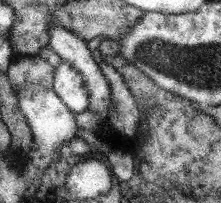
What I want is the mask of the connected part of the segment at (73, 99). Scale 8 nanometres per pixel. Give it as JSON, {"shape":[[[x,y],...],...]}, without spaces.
{"shape":[[[61,61],[54,68],[52,91],[61,102],[74,114],[88,108],[88,92],[83,77],[68,62]]]}

